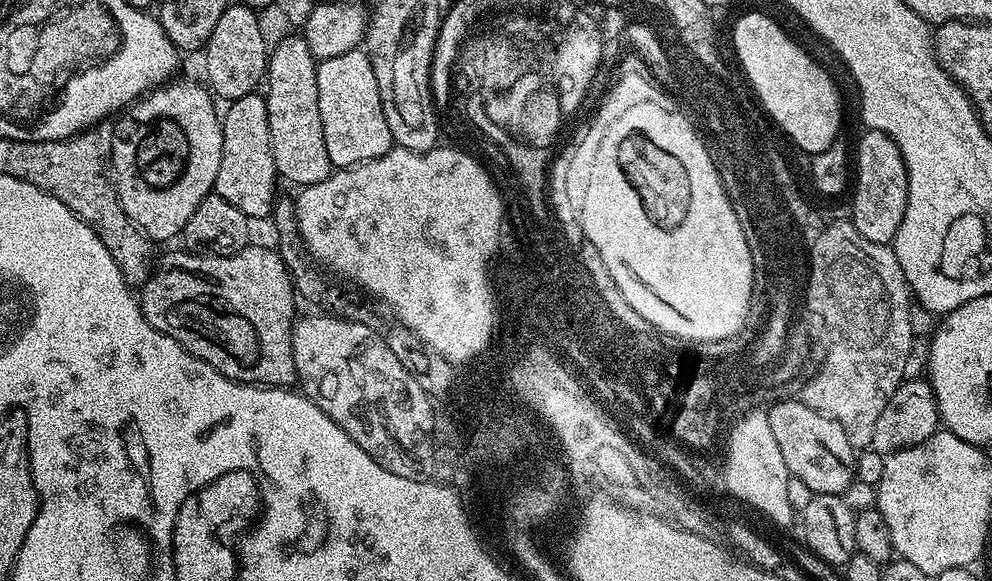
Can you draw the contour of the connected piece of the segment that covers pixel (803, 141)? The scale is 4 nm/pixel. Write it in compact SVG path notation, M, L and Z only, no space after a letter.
M754 10L752 15L739 23L736 42L739 45L742 66L748 67L748 74L756 81L755 86L760 89L765 104L772 109L780 123L784 124L789 141L795 143L807 154L815 154L826 150L840 135L840 92L836 84L771 20L763 16L760 10Z

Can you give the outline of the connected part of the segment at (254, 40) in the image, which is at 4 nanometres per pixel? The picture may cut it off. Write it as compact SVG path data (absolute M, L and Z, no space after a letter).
M242 2L229 3L222 18L218 18L214 25L214 34L210 34L202 49L204 72L208 75L207 87L219 99L221 96L224 102L231 102L242 98L242 94L255 92L265 83L270 44L269 41L264 41L264 28L256 16L259 15L255 8L248 8Z

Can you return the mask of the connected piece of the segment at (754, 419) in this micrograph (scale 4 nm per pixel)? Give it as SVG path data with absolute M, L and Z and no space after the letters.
M746 411L737 420L740 421L728 432L728 449L724 448L722 452L728 463L728 484L731 484L731 488L735 489L736 493L740 493L740 496L747 496L748 500L759 505L760 508L764 508L766 512L772 513L772 516L775 517L776 508L782 508L780 502L788 501L782 500L782 496L790 496L790 494L782 494L782 490L780 490L780 488L790 488L790 477L786 462L782 458L782 450L778 446L778 438L774 438L774 430L770 430L767 411Z

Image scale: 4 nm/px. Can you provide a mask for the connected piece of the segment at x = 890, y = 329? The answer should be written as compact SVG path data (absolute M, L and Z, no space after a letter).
M848 218L837 224L829 223L822 233L820 242L816 244L815 265L811 271L811 300L819 308L819 313L825 315L832 341L828 367L818 378L806 384L798 398L810 406L810 410L818 410L822 415L837 420L842 430L846 430L846 438L850 438L853 449L864 450L871 445L878 414L886 410L888 400L905 379L904 367L912 356L911 308L914 304L902 266L889 245L875 244L870 242L870 238L862 238Z

